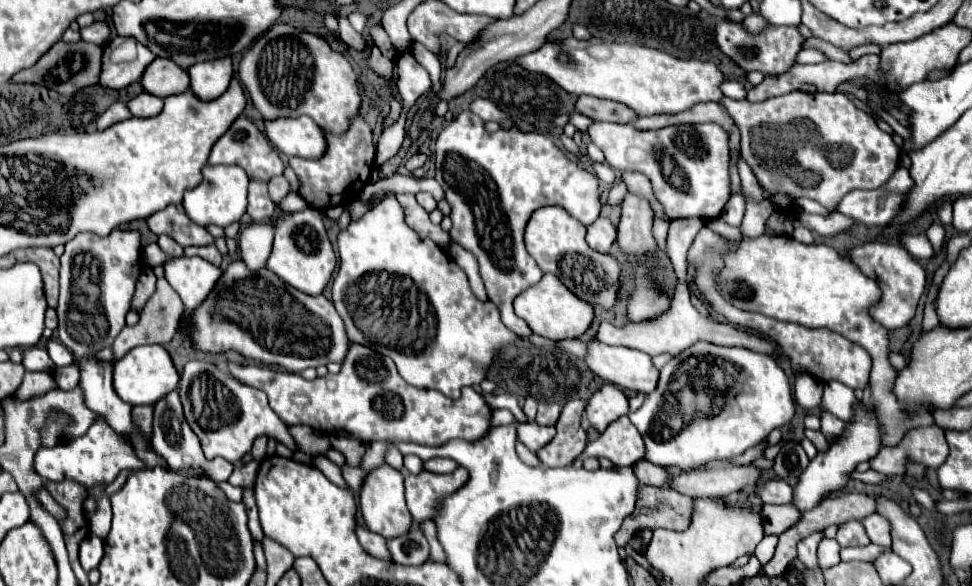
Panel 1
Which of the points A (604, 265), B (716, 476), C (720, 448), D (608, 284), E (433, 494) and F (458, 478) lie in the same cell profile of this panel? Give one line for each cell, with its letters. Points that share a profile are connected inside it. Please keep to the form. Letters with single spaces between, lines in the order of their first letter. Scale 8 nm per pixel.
A D
B
C
E F

